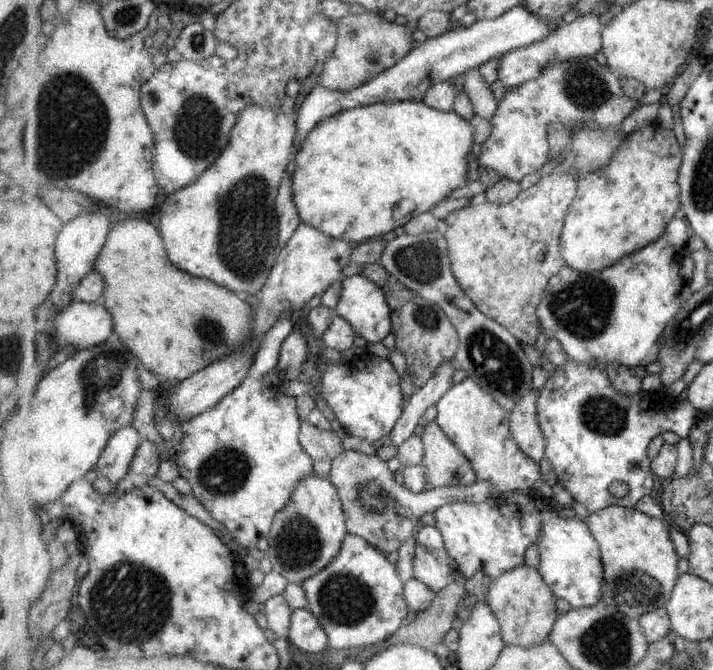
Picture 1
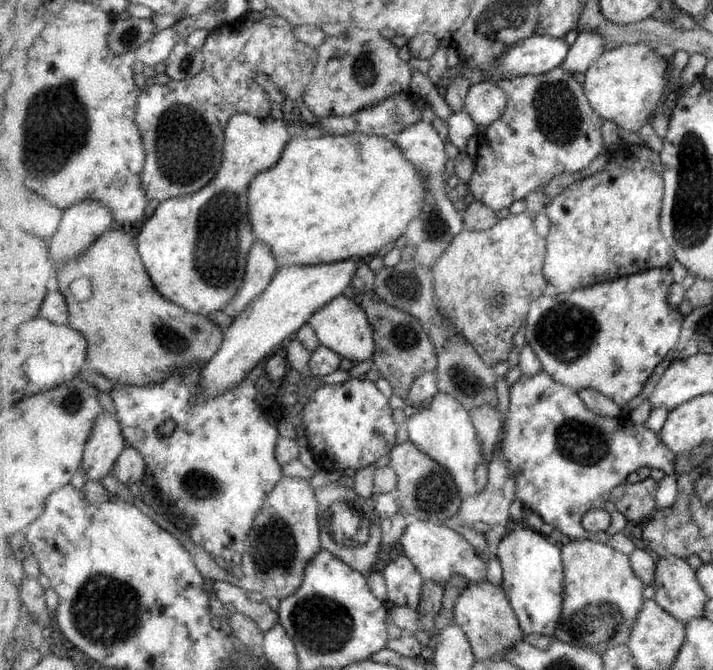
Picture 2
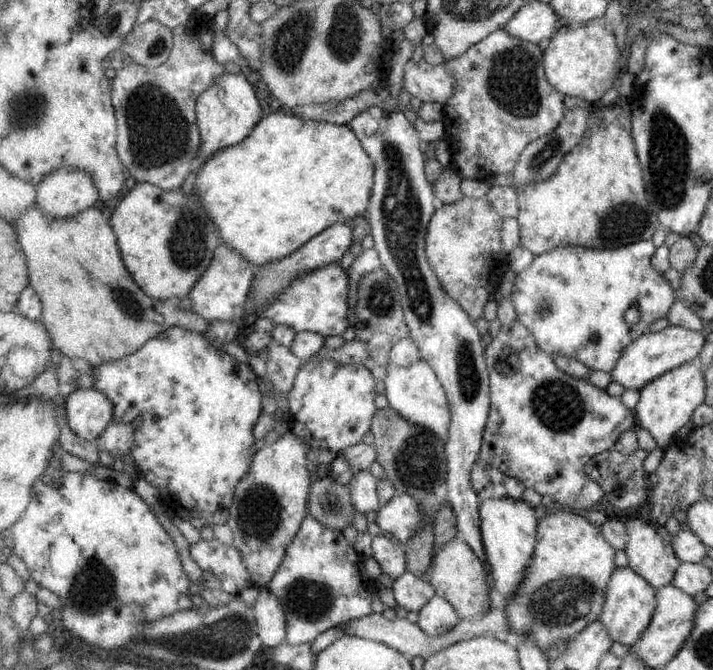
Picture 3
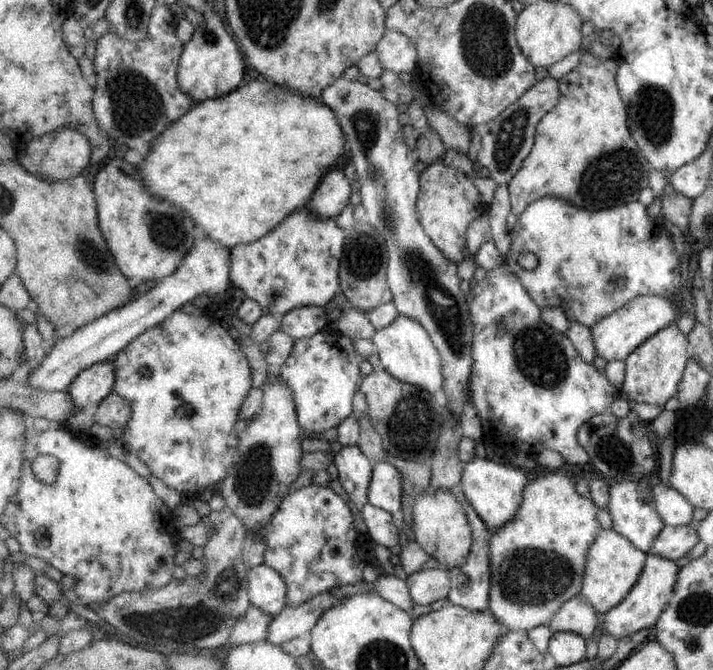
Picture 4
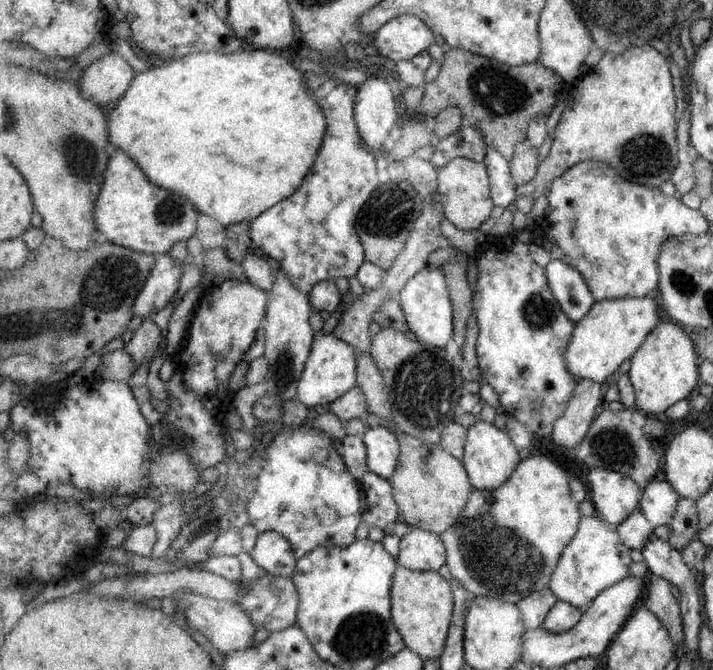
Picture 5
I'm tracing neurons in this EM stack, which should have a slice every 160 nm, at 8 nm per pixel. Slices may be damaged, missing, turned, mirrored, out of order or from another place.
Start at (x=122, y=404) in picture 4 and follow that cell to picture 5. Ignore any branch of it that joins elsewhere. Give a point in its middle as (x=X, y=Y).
(x=147, y=342)

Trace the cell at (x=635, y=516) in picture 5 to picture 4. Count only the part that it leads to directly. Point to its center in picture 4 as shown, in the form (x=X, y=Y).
(x=676, y=542)

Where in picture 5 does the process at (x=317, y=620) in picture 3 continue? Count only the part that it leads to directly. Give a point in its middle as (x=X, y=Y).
(x=306, y=493)

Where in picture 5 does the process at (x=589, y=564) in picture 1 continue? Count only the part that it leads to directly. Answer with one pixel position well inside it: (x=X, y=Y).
(x=490, y=458)

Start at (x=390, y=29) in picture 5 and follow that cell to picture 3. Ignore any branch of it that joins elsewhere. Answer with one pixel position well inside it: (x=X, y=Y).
(x=435, y=85)

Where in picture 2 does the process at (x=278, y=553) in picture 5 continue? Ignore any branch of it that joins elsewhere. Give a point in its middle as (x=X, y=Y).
(x=280, y=650)

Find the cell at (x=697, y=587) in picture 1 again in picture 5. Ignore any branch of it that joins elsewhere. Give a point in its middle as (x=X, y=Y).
(x=596, y=558)

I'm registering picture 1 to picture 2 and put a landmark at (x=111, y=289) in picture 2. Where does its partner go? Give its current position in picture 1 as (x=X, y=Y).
(x=129, y=268)

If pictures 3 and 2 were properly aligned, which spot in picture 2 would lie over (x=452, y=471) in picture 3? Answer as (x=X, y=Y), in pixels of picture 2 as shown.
(x=467, y=497)

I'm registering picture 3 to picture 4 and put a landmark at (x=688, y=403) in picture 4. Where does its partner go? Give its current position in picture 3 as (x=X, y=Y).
(x=697, y=445)

